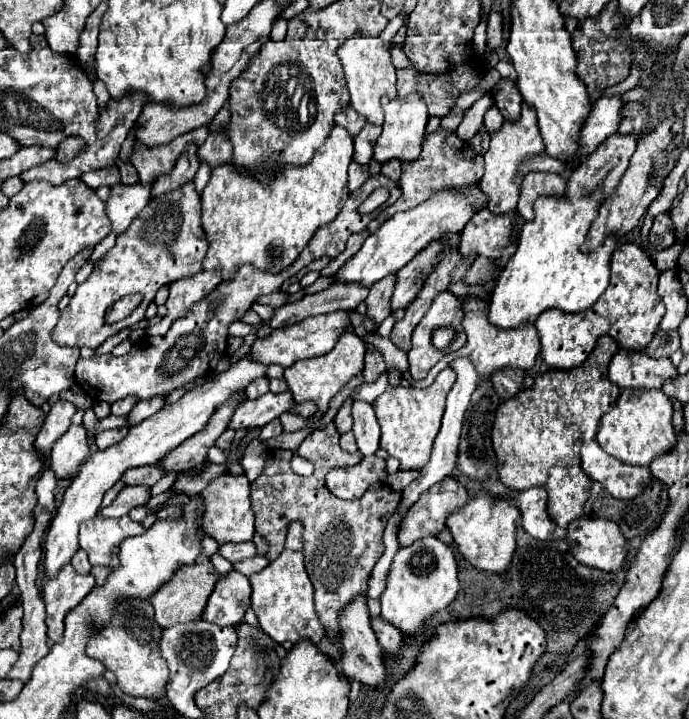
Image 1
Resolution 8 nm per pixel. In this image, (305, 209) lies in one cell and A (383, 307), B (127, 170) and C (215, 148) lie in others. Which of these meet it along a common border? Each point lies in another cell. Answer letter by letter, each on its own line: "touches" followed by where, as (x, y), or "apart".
A: apart
B: apart
C: touches (220, 166)

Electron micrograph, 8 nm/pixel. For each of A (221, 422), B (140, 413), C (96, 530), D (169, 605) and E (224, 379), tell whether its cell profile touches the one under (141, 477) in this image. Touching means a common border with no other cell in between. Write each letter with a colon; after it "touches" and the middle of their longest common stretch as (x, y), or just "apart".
A: touches (160, 468)
B: apart
C: apart
D: apart
E: touches (136, 466)

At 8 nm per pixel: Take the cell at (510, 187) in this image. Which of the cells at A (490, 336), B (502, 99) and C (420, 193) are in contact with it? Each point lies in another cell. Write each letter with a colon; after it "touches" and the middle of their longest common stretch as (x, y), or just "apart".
A: apart
B: touches (520, 115)
C: touches (483, 169)

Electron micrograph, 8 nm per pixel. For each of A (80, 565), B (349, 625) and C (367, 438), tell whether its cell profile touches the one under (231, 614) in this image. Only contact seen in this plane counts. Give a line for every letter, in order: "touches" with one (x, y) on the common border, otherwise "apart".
A: apart
B: apart
C: apart

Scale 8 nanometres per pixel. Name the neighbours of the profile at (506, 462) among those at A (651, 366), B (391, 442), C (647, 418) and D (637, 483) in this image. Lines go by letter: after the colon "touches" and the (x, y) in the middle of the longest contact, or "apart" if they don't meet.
A: touches (607, 371)
B: apart
C: touches (604, 414)
D: touches (580, 459)

